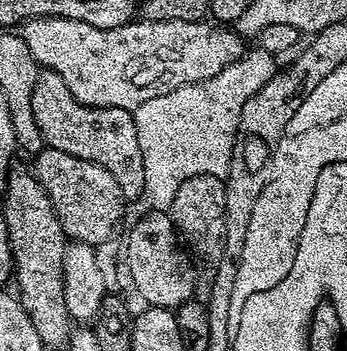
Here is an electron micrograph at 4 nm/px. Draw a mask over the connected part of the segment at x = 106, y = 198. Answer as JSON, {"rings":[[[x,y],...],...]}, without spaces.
{"rings":[[[44,147],[34,160],[35,177],[41,182],[41,186],[45,186],[55,213],[63,223],[64,234],[75,242],[96,246],[108,243],[125,207],[117,178],[113,178],[113,174],[109,174],[109,170],[105,170],[100,164],[94,164],[85,158],[73,158],[73,154],[65,154],[65,150],[56,148]]]}

